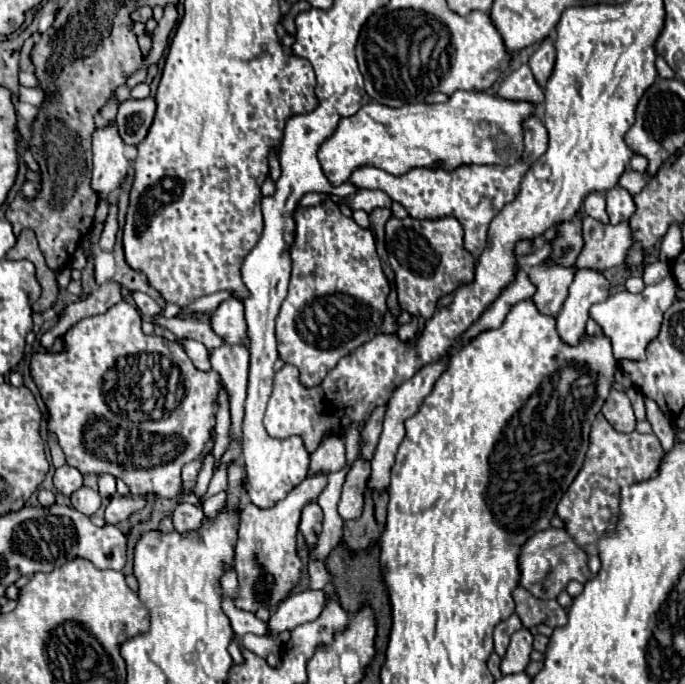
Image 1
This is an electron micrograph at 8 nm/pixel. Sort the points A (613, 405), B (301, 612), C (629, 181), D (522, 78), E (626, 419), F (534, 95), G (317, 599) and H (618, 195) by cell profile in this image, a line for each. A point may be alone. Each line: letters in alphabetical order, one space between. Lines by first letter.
A E
B G
C
D F
H

